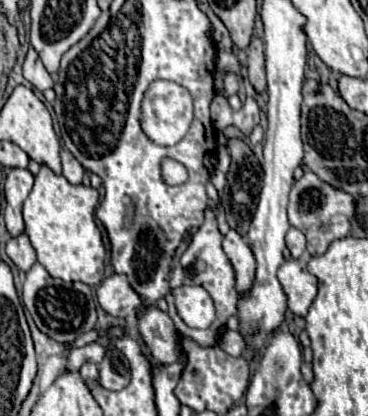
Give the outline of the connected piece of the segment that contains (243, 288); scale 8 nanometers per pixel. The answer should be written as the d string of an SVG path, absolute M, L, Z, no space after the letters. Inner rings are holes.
M232 229L224 237L222 247L224 247L224 253L228 255L228 259L234 267L234 273L236 273L236 291L238 291L238 295L244 297L252 289L254 277L256 277L254 275L254 269L256 269L254 255L252 255L248 243Z

